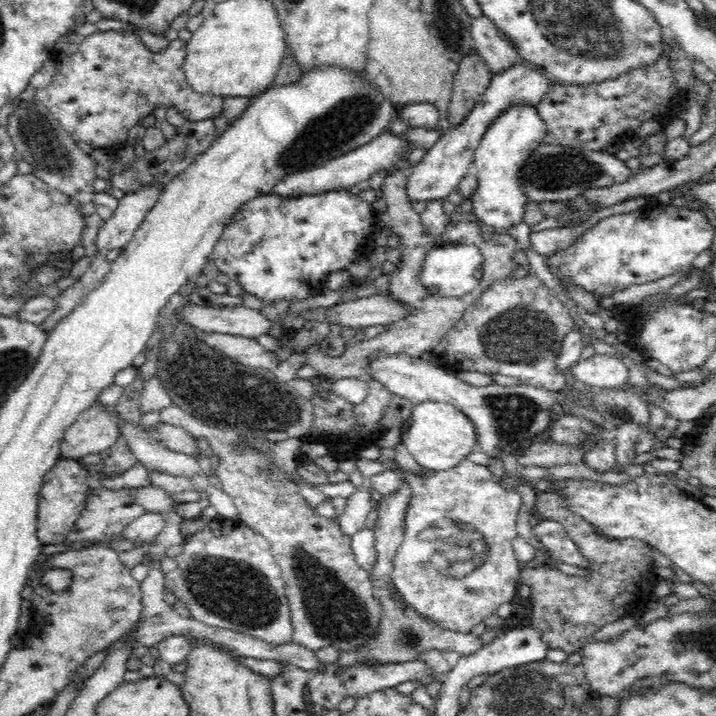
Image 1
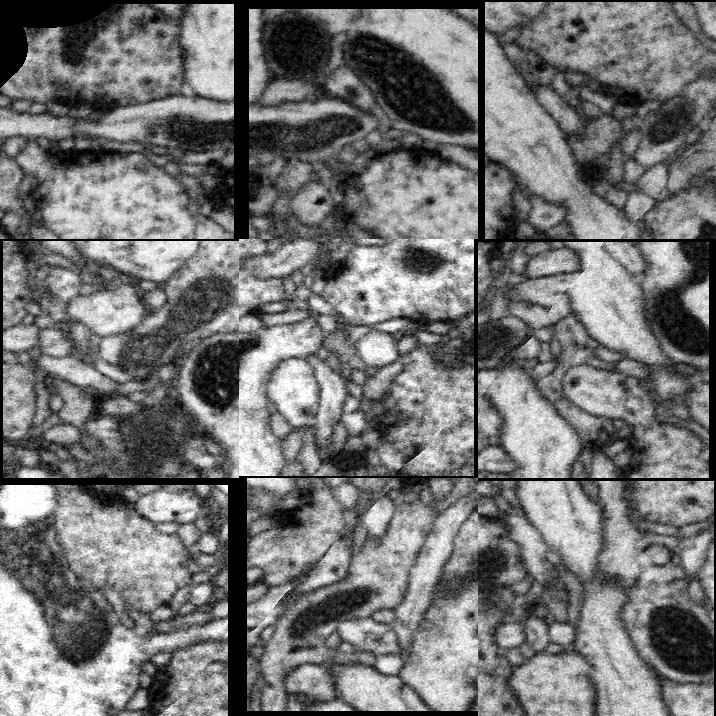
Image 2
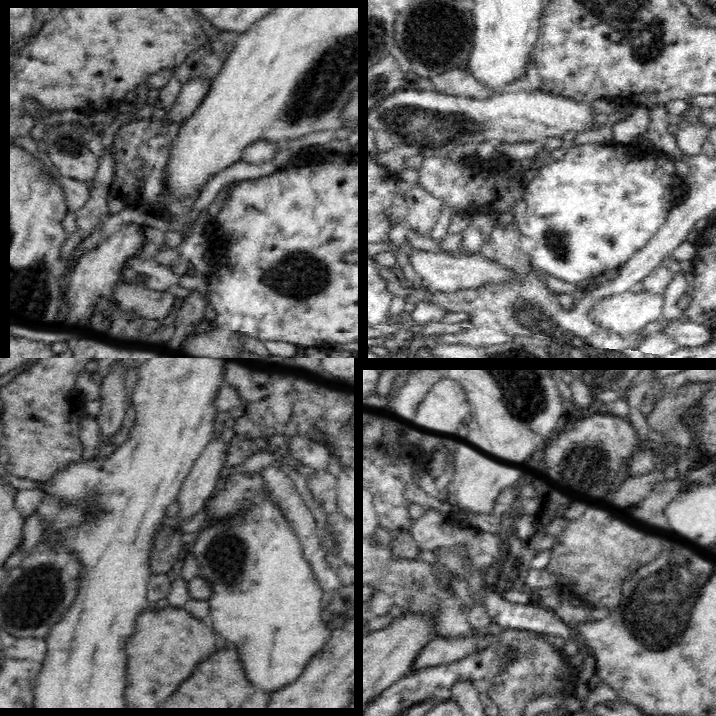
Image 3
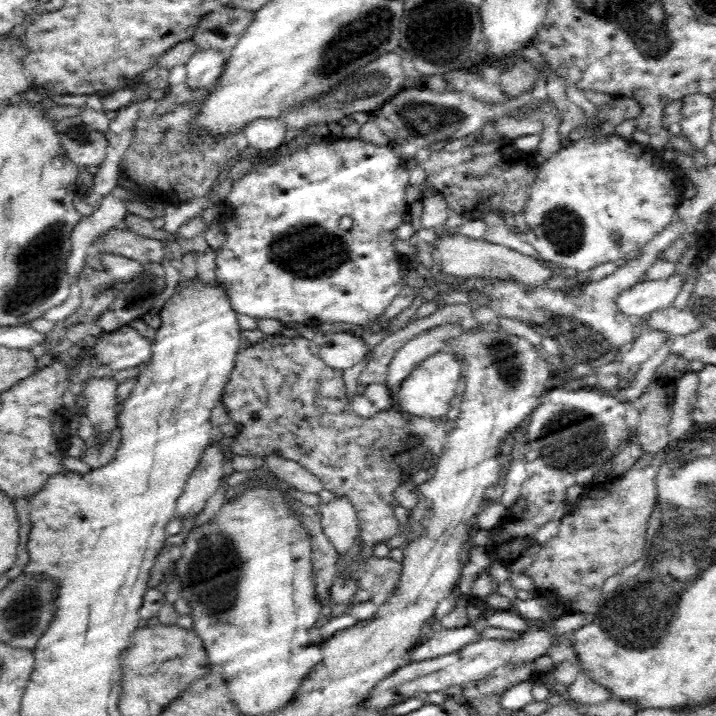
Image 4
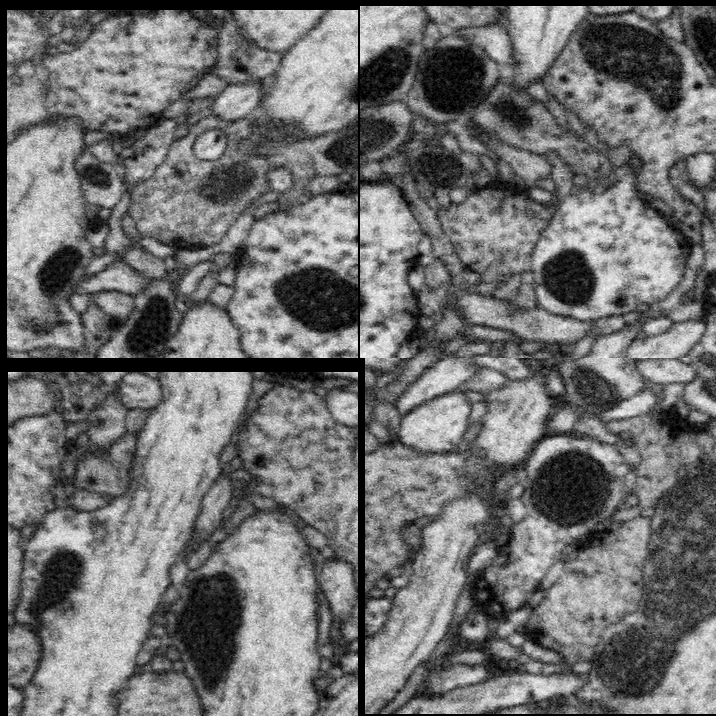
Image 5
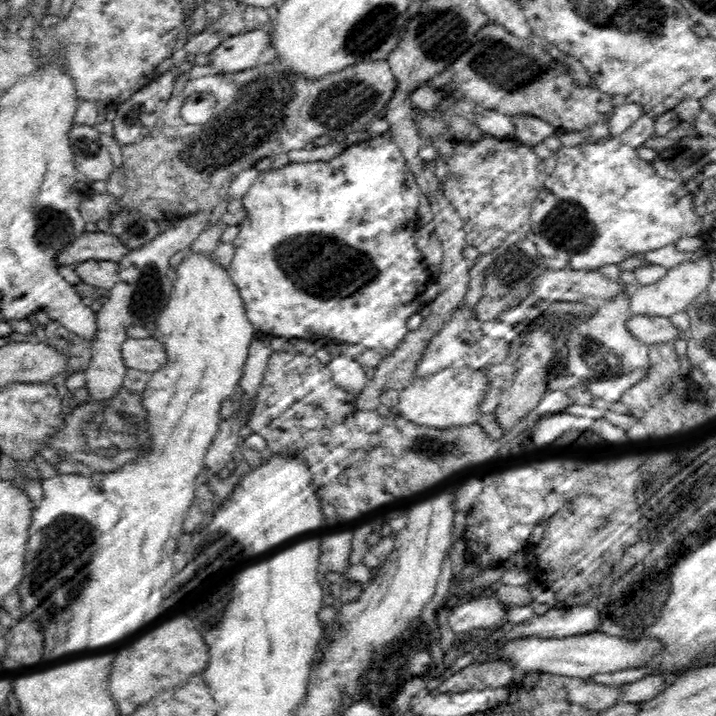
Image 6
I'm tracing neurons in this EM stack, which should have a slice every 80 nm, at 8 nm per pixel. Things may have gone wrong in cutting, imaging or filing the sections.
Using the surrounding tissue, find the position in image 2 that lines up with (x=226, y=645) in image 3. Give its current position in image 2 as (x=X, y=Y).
(x=490, y=691)

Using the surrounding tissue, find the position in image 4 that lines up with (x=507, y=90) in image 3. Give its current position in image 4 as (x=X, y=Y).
(x=511, y=86)

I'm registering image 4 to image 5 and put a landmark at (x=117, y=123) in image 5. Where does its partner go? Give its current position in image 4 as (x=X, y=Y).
(x=101, y=85)

